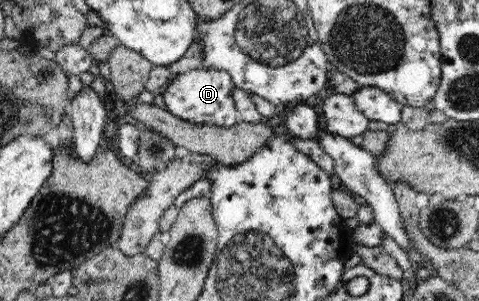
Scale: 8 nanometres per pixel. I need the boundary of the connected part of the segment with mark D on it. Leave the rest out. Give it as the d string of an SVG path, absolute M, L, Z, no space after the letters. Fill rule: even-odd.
M202 66L193 69L191 72L176 74L170 80L162 95L166 111L170 112L175 118L199 126L232 128L241 121L233 99L235 87L228 72L214 67Z

